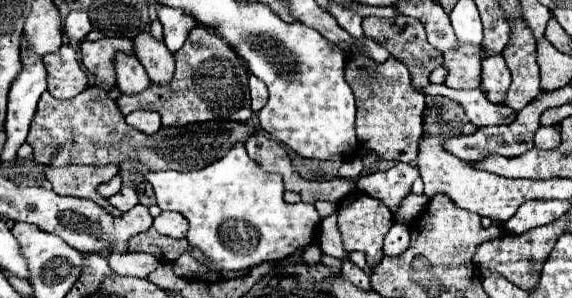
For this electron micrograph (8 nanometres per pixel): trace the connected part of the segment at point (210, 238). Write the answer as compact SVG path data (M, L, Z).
M238 141L220 161L214 161L200 171L150 173L142 169L138 161L124 161L120 163L120 169L142 173L156 191L158 207L182 213L190 225L186 239L210 259L210 265L202 267L184 253L172 263L178 277L194 279L194 275L202 275L202 271L218 277L222 269L240 271L266 261L282 261L318 237L320 215L316 207L308 203L286 203L282 177L262 171L262 167L248 157L244 141Z

